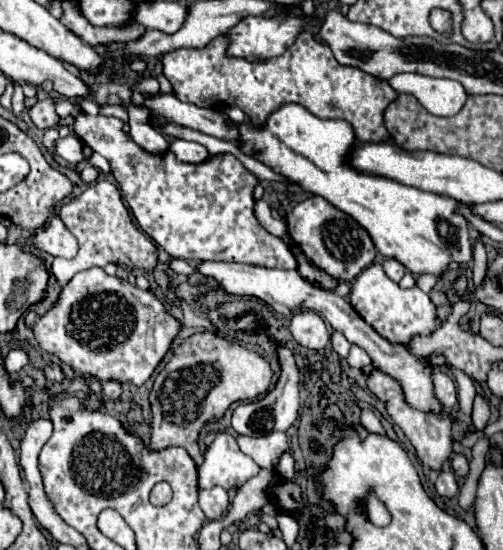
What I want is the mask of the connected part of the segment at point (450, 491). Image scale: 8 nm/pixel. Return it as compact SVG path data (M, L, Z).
M442 470L442 472L438 474L438 480L436 480L434 488L436 488L436 492L438 492L442 498L452 498L452 496L456 496L456 494L458 494L458 484L456 484L454 472Z

